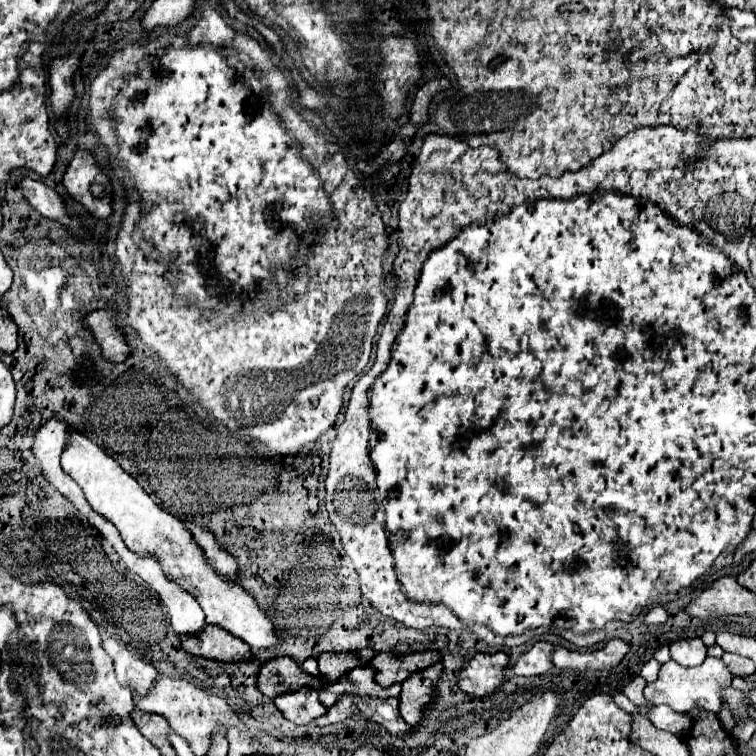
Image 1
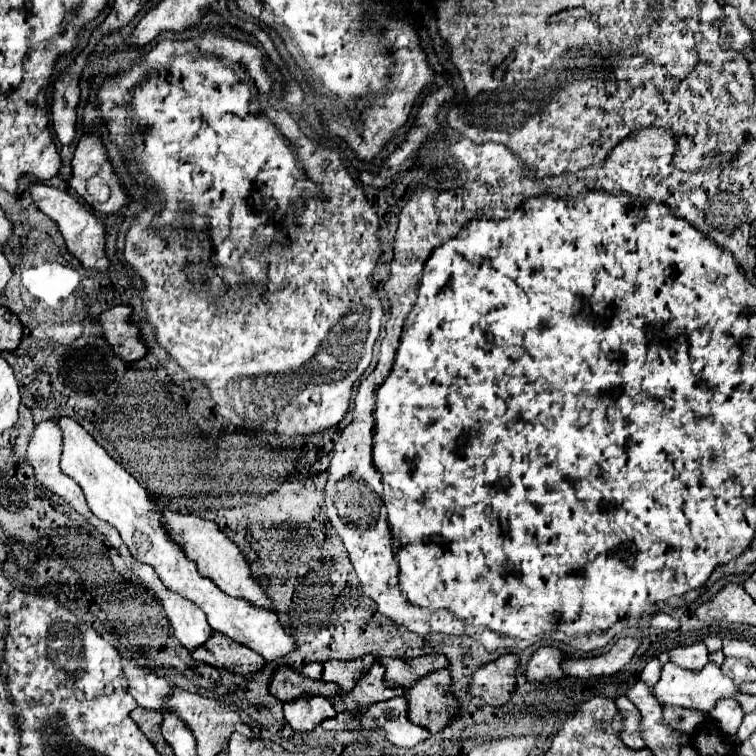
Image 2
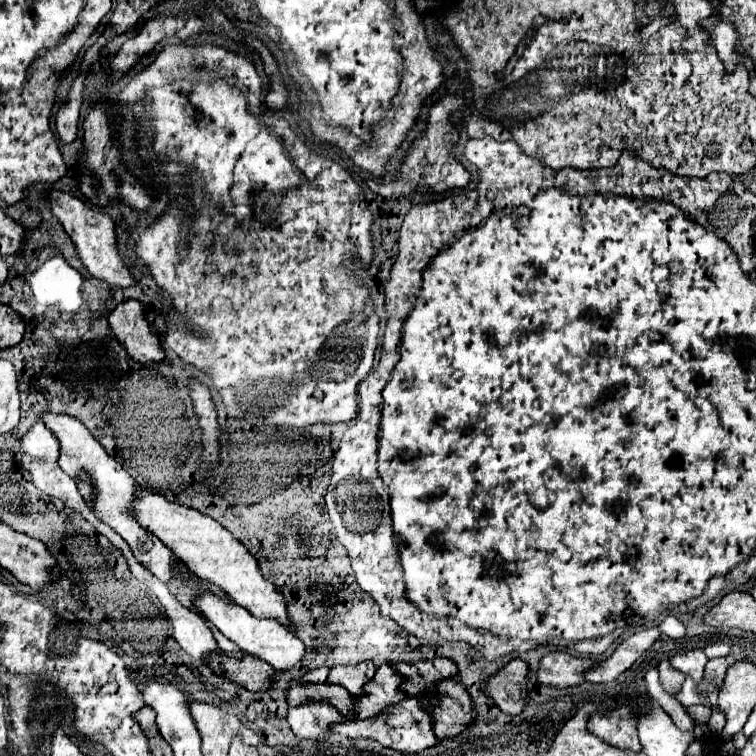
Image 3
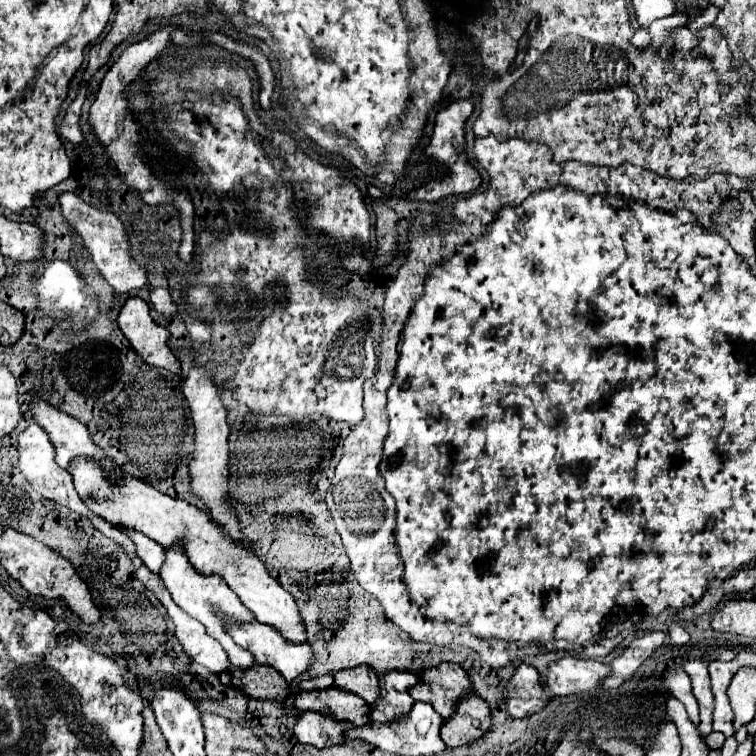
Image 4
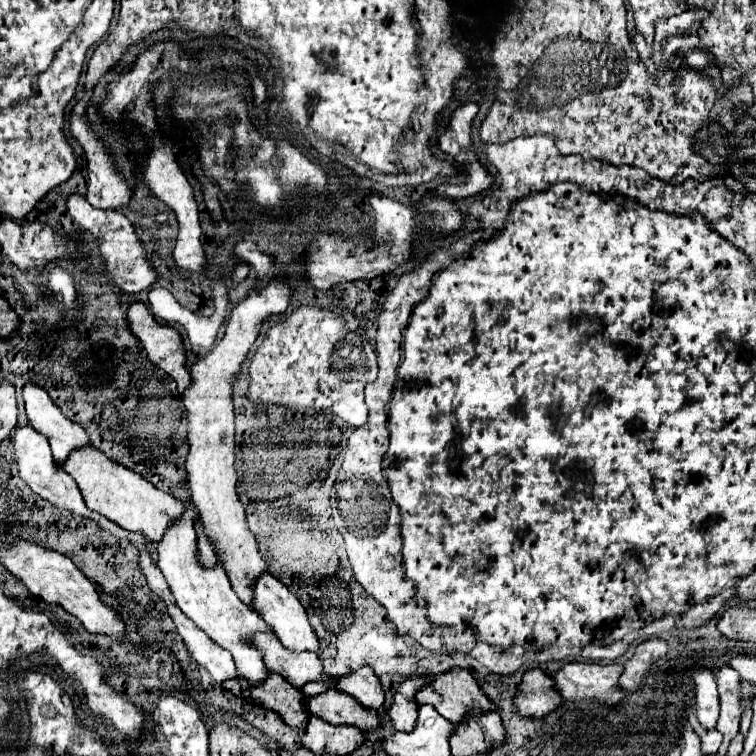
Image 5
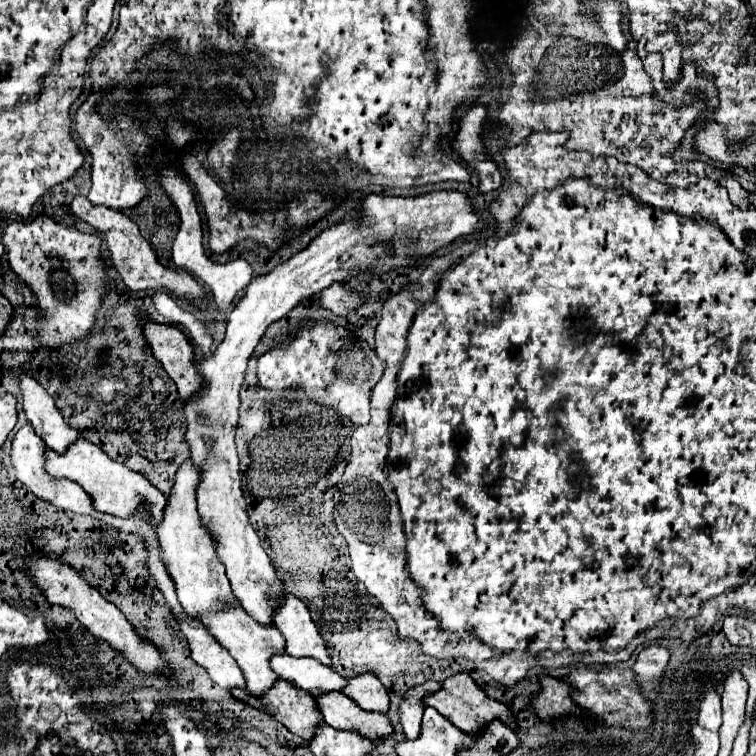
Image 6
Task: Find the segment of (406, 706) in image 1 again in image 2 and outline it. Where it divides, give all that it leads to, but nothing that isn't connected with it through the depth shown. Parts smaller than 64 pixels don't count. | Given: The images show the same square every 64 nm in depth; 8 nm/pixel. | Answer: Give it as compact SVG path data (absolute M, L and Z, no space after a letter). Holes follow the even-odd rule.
M446 668L430 672L424 680L416 680L404 696L408 700L408 720L424 724L430 732L444 728L458 706L458 702L450 698L450 672Z

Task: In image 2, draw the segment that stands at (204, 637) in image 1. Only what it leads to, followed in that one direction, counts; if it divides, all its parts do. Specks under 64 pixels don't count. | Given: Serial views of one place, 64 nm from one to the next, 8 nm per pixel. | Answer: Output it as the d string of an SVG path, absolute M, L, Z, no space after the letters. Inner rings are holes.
M212 630L212 636L208 638L208 644L204 644L204 648L196 648L196 652L192 652L192 658L212 666L228 668L242 676L250 676L264 666L264 658L260 654L252 652L244 644L234 642L232 638L220 636L220 632L216 630Z

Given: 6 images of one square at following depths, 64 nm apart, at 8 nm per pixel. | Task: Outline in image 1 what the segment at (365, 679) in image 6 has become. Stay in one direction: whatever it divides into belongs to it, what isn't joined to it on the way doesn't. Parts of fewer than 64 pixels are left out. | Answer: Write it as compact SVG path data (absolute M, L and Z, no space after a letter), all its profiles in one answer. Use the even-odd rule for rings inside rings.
M360 648L360 652L322 652L318 656L318 668L324 678L338 680L344 672L364 666L372 656L372 648Z

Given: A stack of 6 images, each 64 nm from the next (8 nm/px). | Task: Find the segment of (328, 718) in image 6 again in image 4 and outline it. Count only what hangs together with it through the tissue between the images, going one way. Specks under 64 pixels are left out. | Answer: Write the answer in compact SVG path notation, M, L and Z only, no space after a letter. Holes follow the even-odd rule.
M324 688L312 692L298 692L294 696L296 710L316 710L332 714L334 718L348 720L354 726L364 726L368 720L368 704L360 700L352 692L344 692L342 688Z

